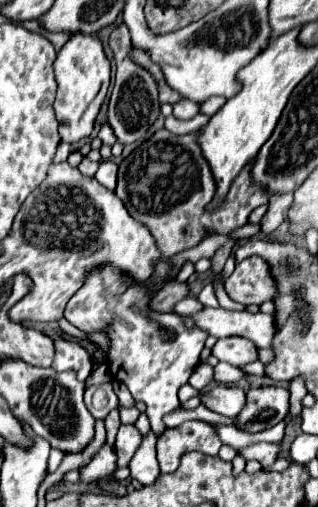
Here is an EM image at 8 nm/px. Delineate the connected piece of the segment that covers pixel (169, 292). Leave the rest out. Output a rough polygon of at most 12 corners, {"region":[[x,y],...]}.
{"region":[[169,282],[151,296],[155,312],[173,312],[187,296],[187,284]]}

